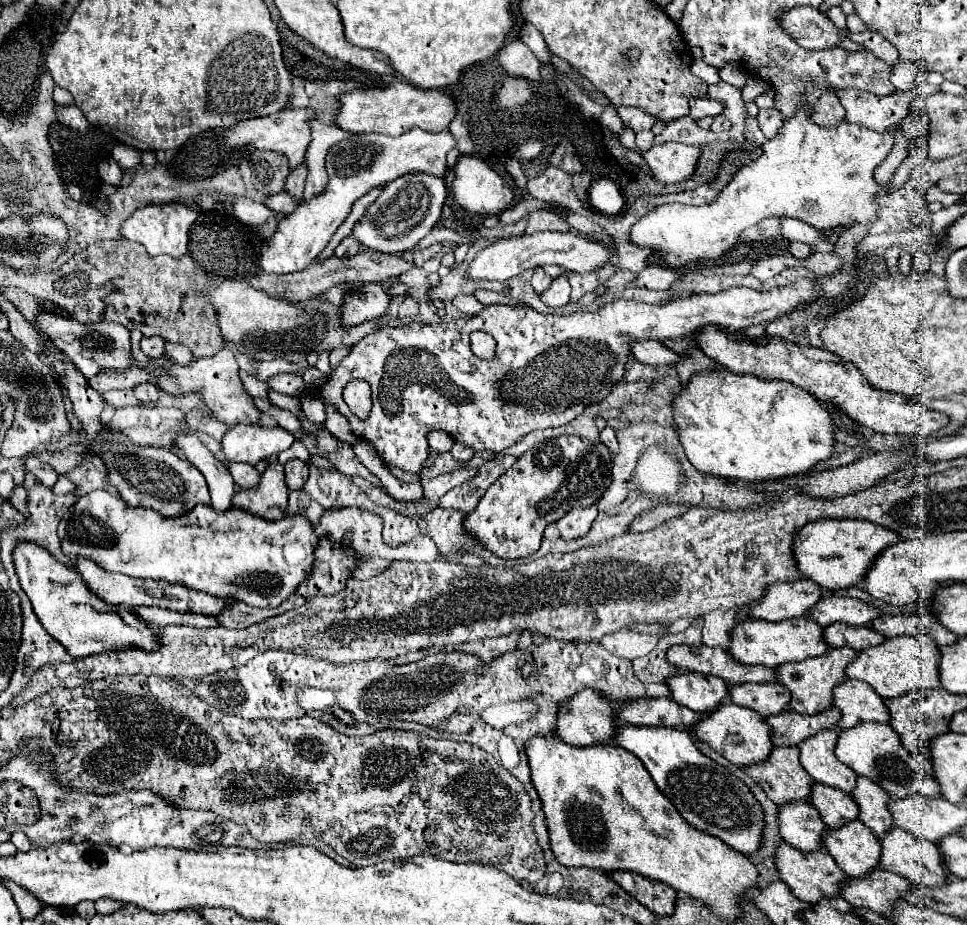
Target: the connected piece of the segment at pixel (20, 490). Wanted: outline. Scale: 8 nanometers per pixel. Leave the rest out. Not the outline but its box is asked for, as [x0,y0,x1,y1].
[9,486,31,518]

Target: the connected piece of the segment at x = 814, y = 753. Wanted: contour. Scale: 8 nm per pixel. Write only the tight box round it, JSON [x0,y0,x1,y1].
[799,730,857,794]

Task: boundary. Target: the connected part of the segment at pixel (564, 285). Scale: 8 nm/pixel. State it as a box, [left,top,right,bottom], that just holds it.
[541,276,571,308]

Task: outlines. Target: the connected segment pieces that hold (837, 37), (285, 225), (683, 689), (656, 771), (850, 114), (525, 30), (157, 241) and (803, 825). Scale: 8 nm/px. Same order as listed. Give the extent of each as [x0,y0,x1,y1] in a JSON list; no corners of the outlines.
[[781,6,847,50],[261,128,457,274],[667,672,729,714],[615,726,765,856],[839,90,915,132],[521,24,551,64],[121,204,197,258],[779,802,825,852]]

